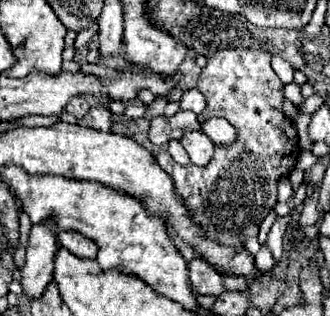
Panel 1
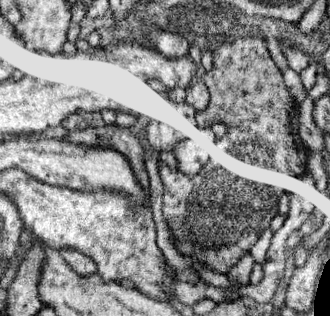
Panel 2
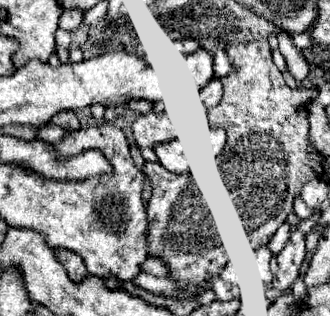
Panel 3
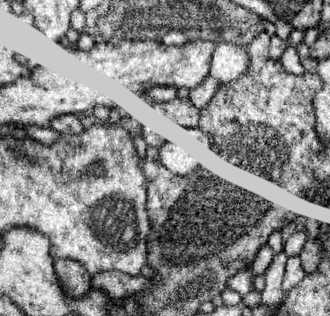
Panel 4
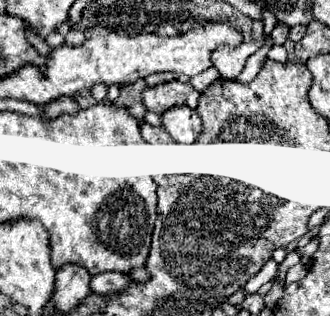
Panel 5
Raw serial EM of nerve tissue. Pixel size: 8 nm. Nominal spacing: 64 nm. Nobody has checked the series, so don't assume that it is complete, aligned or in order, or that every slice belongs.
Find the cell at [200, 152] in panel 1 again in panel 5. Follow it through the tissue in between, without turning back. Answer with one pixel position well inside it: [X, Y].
[184, 123]

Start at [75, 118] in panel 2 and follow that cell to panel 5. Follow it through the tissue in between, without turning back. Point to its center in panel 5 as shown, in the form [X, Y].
[65, 106]

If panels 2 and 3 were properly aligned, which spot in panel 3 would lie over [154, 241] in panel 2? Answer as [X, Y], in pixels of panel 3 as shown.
[146, 237]

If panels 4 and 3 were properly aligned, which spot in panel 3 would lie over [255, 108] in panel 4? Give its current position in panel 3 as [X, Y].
[257, 114]

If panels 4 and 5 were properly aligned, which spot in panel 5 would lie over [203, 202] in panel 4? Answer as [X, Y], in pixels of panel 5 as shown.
[207, 202]

